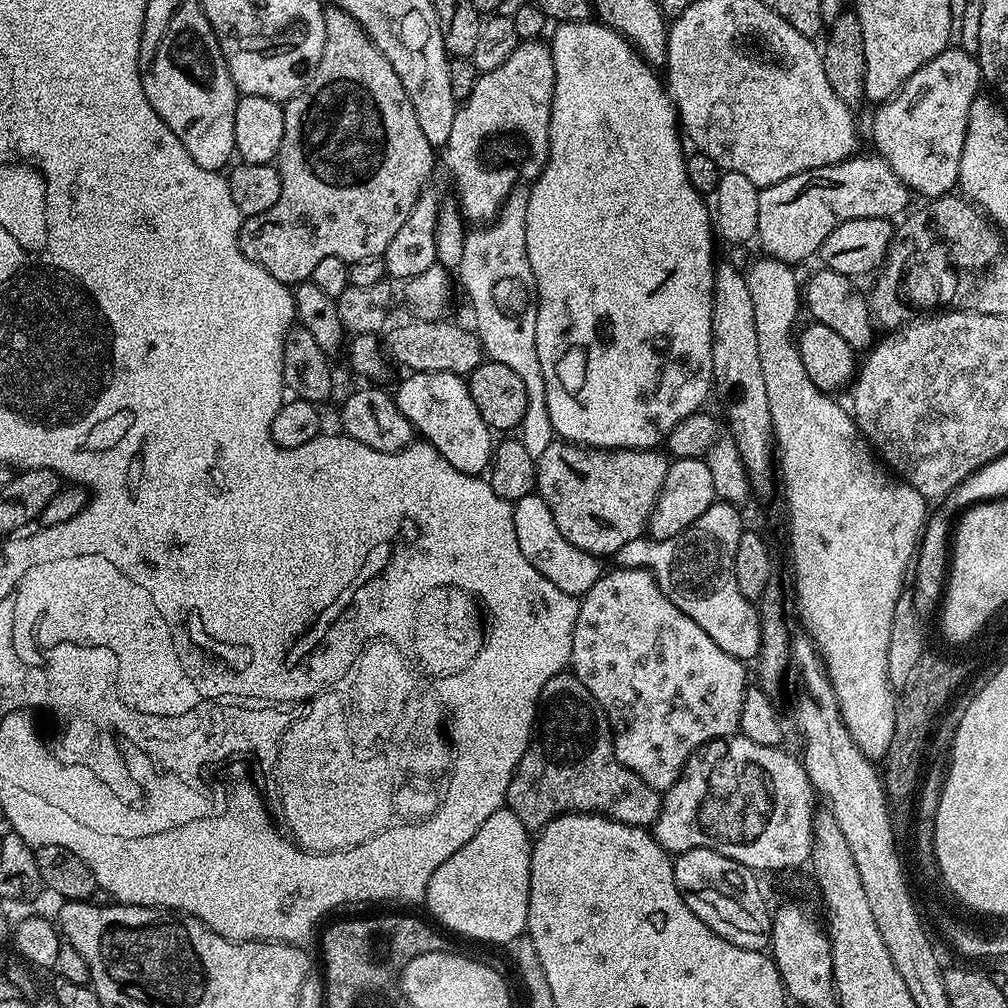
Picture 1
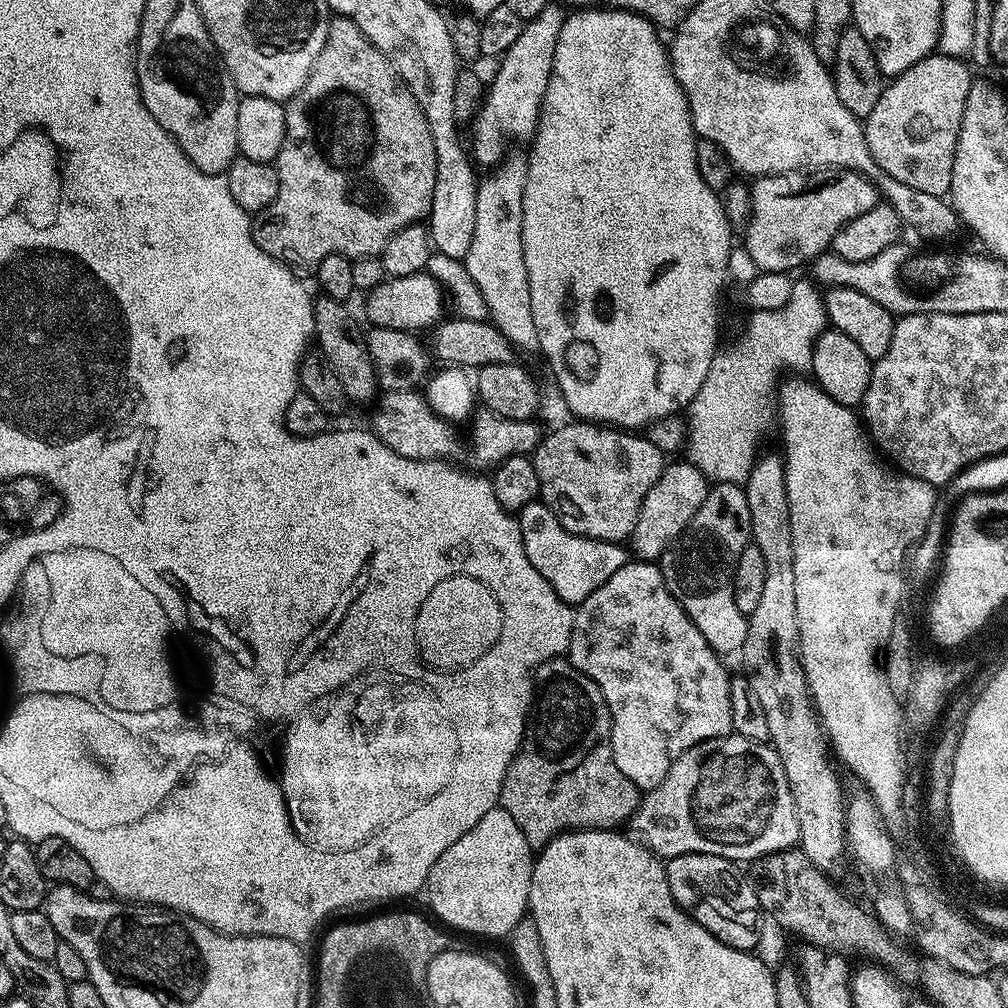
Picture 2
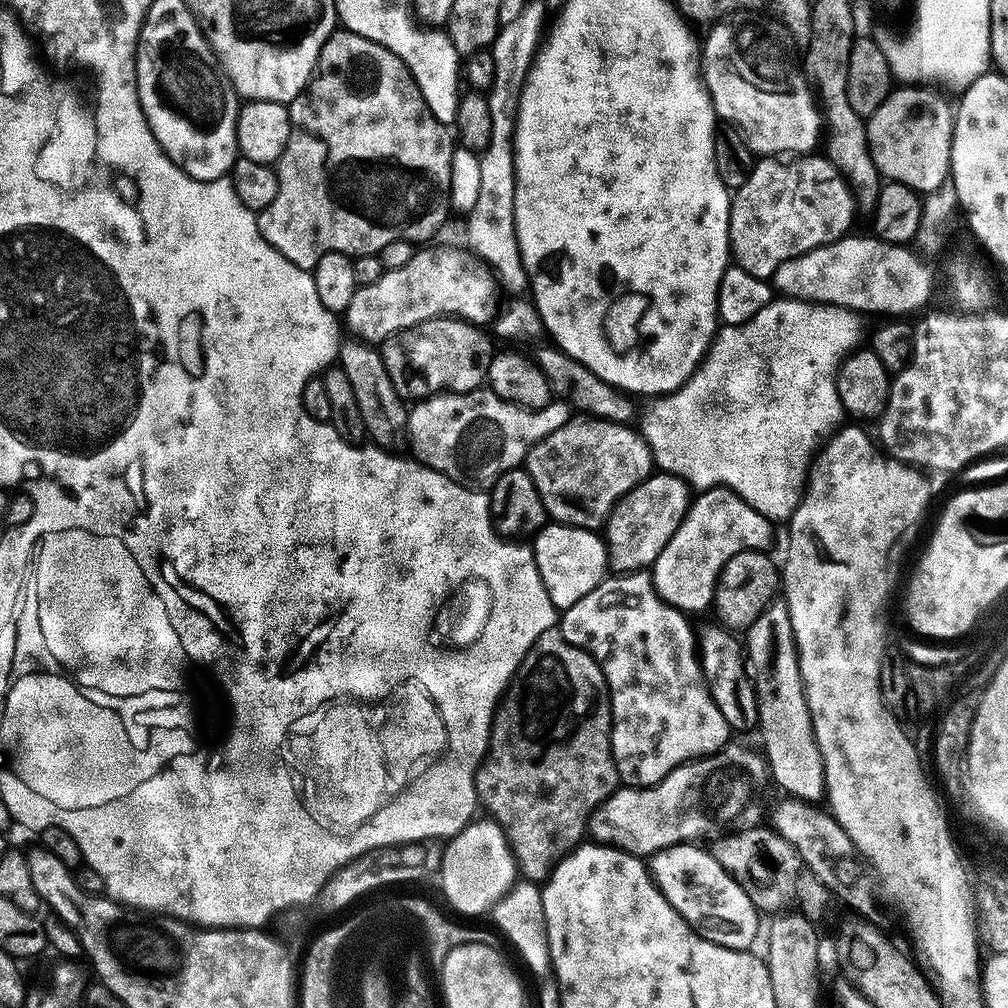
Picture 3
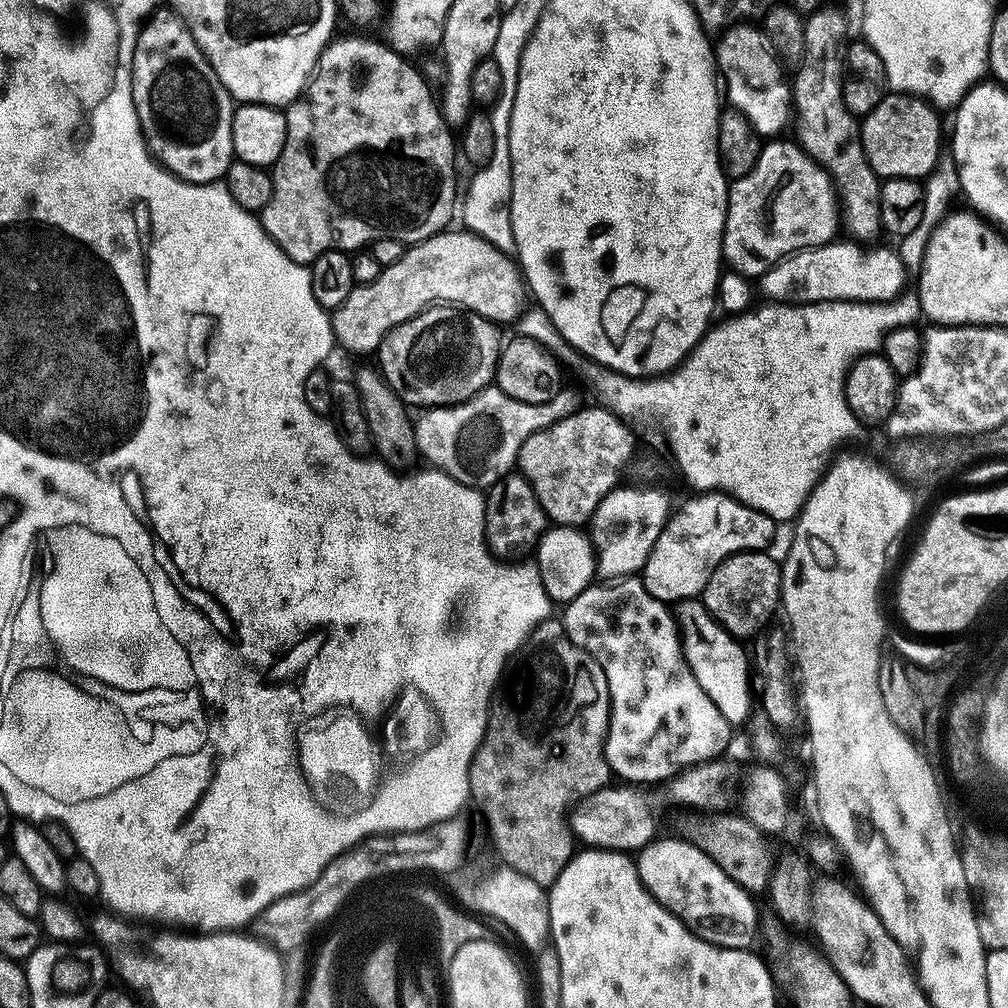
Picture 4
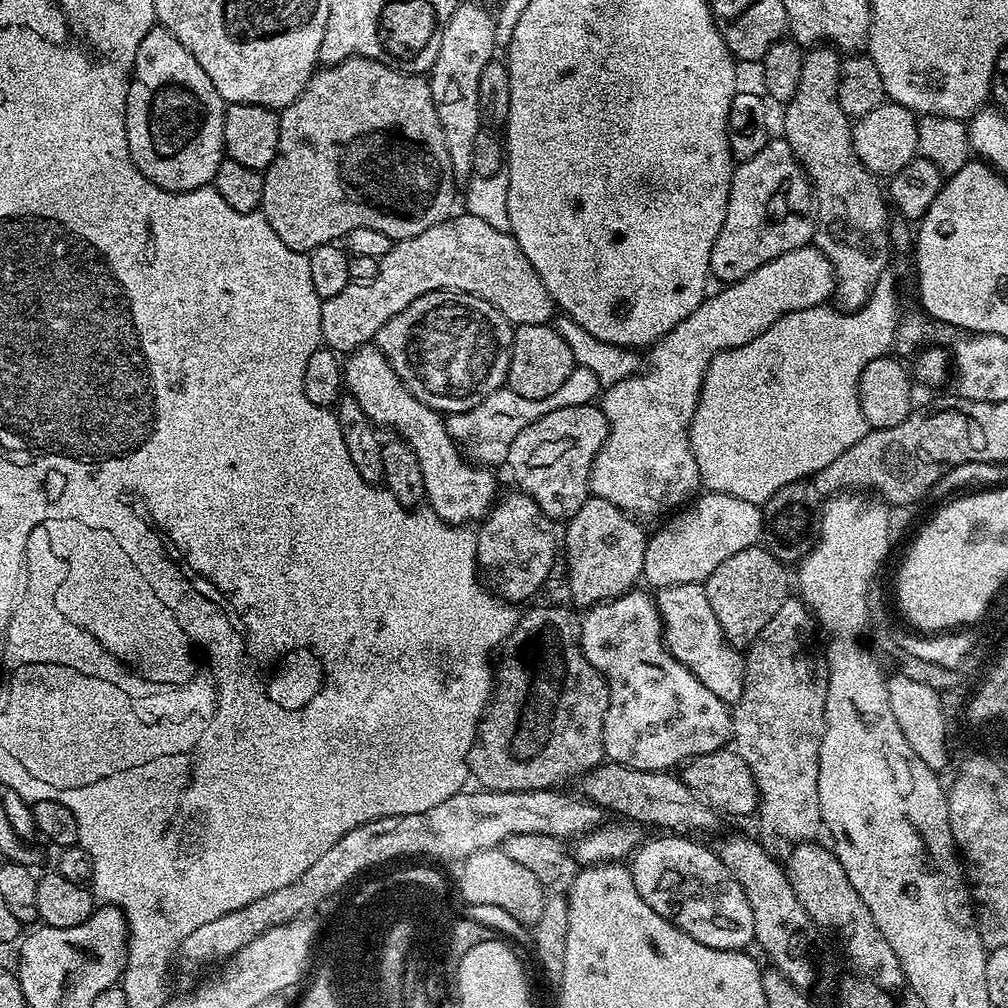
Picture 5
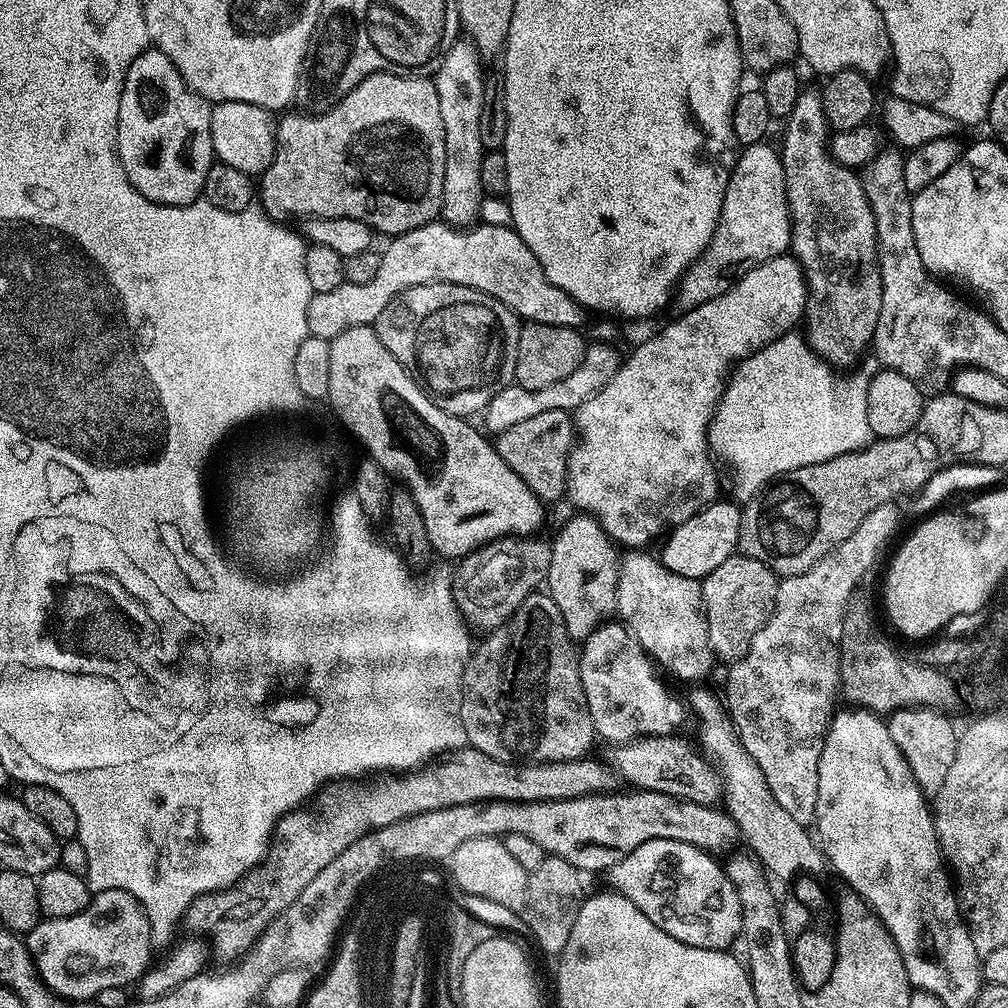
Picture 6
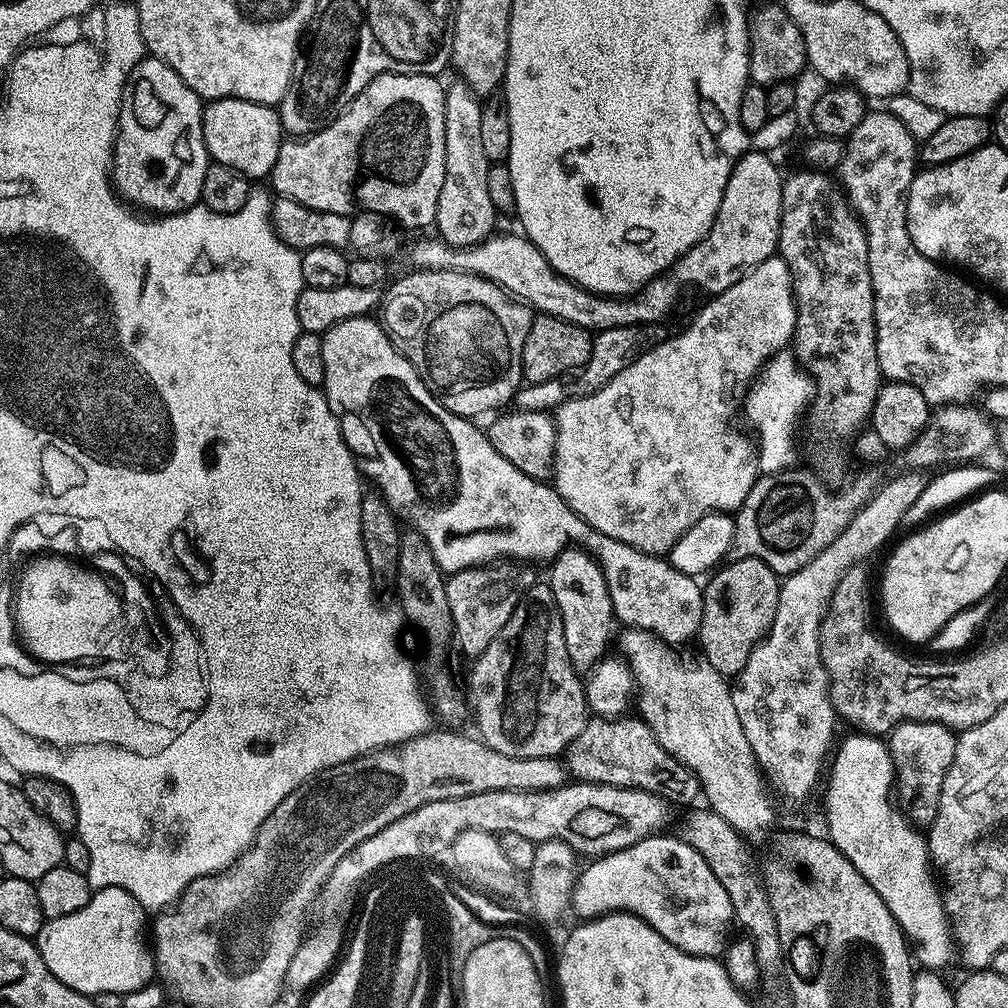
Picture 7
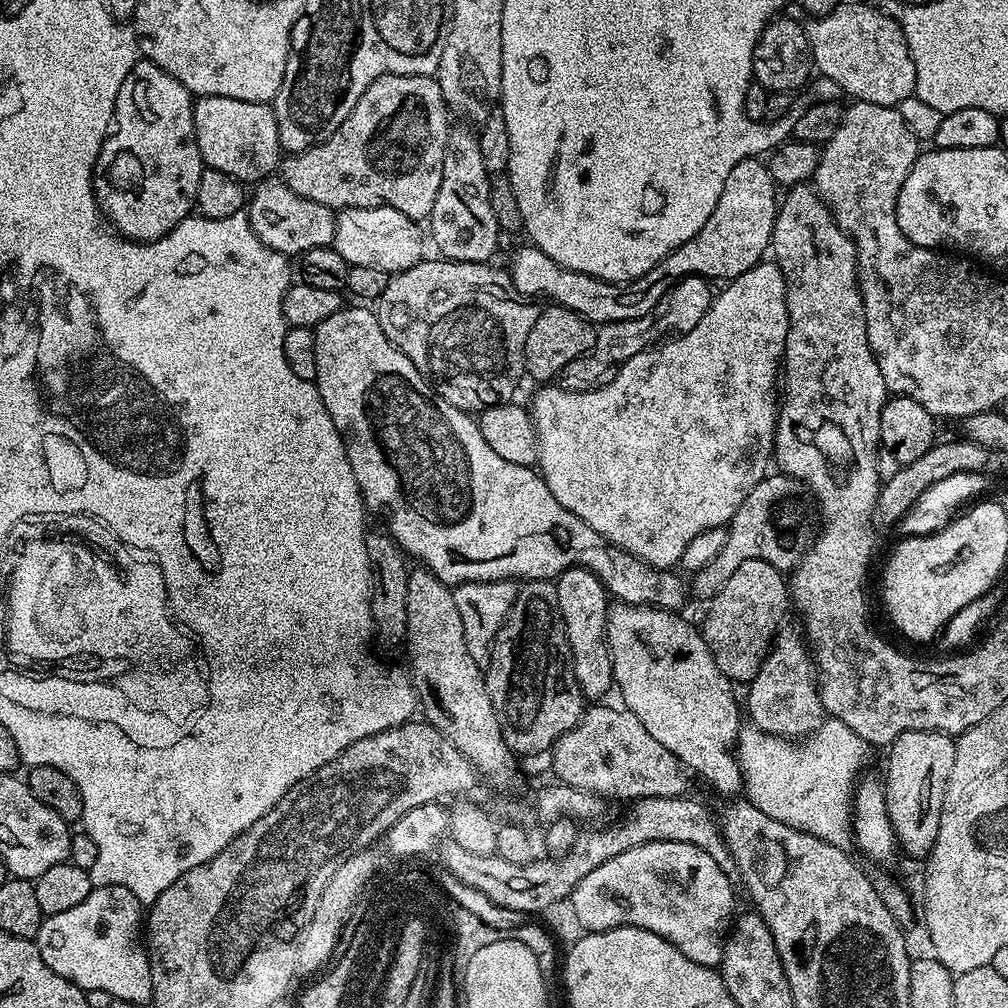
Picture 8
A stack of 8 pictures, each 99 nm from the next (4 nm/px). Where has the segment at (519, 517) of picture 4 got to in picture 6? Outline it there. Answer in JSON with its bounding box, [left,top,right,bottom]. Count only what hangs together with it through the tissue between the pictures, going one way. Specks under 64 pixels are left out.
[452,534,552,630]

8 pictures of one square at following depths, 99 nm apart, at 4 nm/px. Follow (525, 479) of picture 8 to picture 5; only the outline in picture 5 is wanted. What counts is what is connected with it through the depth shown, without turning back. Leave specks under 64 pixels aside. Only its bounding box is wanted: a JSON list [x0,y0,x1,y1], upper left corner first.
[342,346,744,706]

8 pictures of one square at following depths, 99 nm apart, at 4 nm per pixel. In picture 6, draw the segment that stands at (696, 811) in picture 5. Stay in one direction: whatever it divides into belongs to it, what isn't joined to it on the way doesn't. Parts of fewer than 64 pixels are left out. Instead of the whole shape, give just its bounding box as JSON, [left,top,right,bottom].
[190,750,618,956]

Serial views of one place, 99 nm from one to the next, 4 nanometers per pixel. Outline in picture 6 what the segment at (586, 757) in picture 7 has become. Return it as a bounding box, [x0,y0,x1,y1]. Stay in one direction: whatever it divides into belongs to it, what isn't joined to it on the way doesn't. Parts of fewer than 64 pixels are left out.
[615,736,722,805]

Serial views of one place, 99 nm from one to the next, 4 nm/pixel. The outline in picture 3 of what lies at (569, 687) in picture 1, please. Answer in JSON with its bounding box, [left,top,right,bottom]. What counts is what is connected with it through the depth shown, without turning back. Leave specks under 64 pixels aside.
[477,643,622,882]

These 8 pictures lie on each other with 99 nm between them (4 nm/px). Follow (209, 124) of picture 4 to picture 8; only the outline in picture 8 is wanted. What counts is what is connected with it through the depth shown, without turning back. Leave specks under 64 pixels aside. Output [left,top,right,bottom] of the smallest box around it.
[92,59,206,242]

